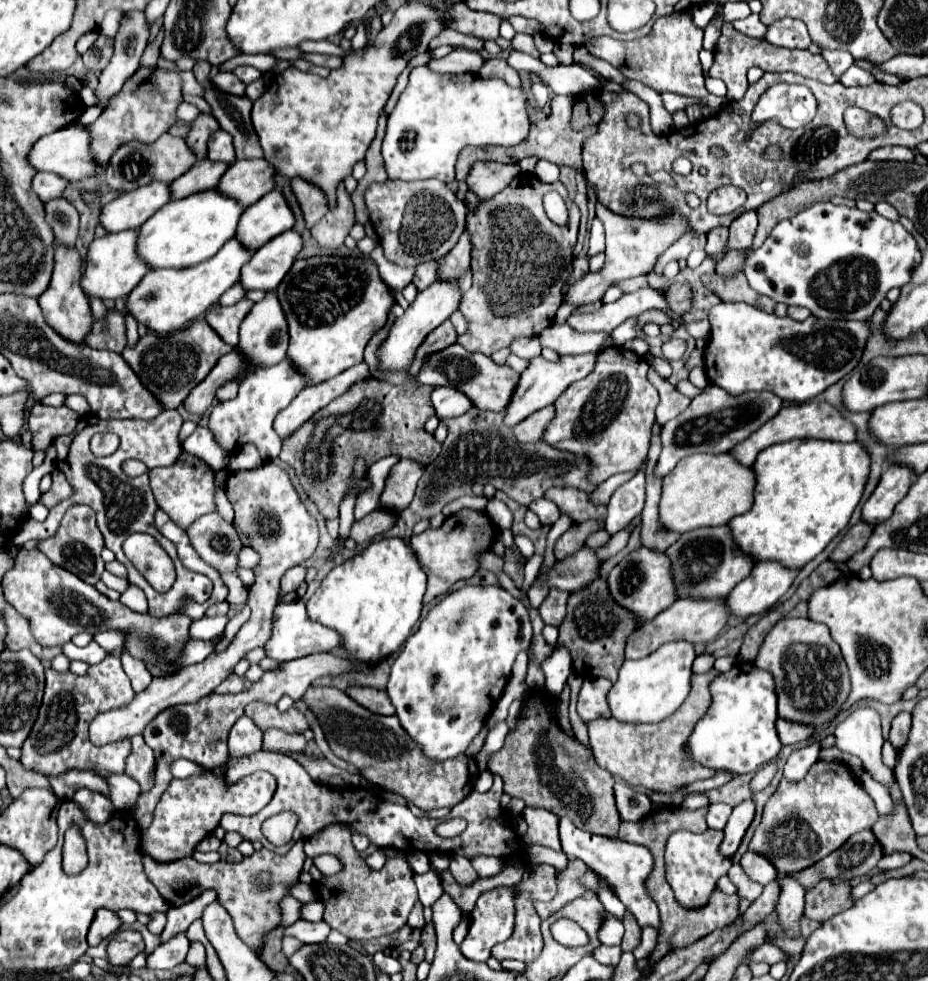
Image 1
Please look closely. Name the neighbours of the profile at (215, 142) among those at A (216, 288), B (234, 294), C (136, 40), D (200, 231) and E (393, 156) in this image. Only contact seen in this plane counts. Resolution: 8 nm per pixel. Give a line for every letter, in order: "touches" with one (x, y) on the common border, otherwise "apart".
A: apart
B: apart
C: apart
D: apart
E: apart

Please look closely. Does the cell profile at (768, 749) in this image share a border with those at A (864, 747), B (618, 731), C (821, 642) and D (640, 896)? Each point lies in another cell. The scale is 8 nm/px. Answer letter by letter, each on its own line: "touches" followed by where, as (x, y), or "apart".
A: apart
B: touches (693, 729)
C: touches (774, 685)
D: apart

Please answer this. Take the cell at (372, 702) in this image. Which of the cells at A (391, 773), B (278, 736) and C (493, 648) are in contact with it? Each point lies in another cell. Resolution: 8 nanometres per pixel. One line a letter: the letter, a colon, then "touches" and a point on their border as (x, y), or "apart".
A: touches (365, 707)
B: apart
C: touches (390, 701)

